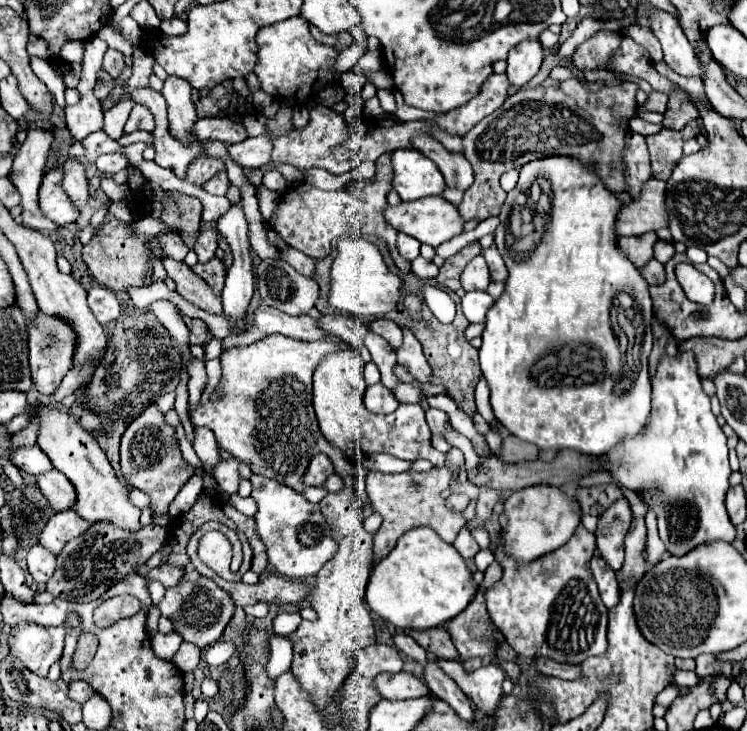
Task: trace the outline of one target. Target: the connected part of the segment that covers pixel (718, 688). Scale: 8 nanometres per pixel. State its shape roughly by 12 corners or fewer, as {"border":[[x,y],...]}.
{"border":[[717,674],[715,698],[725,702],[725,692],[731,684],[729,678]]}

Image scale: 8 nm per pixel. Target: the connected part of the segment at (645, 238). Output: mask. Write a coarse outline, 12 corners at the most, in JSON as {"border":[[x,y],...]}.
{"border":[[655,232],[619,236],[617,248],[637,266],[653,258]]}

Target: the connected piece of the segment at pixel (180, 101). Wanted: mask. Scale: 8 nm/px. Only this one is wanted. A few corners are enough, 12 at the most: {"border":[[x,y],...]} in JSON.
{"border":[[167,76],[161,94],[167,100],[175,140],[193,142],[189,130],[197,120],[191,84]]}

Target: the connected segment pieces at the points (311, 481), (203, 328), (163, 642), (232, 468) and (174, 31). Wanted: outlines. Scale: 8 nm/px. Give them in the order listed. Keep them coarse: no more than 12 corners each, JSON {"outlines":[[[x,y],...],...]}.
{"outlines":[[[325,454],[313,456],[305,470],[307,486],[323,486],[333,474],[333,464]],[[185,318],[191,344],[205,344],[209,328],[203,320]],[[175,632],[151,636],[151,648],[161,660],[171,660],[181,642]],[[221,462],[213,478],[225,494],[235,494],[239,486],[237,462]],[[181,18],[161,22],[161,32],[179,36],[187,32],[187,24]]]}

